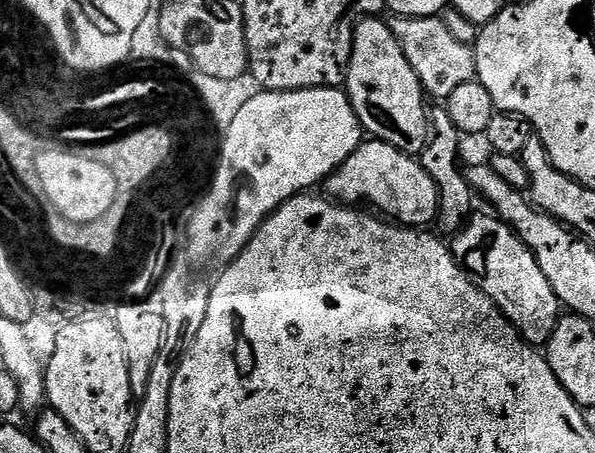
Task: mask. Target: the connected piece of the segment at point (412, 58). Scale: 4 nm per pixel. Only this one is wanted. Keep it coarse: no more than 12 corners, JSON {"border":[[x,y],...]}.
{"border":[[442,18],[390,20],[424,92],[475,79],[474,50]]}

